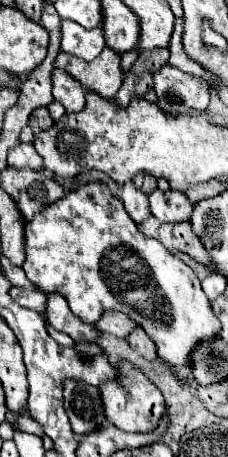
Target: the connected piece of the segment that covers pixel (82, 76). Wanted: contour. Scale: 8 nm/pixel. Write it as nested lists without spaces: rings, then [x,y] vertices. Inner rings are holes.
[[[105,48],[105,52],[101,52],[99,58],[91,62],[59,52],[53,68],[65,70],[83,86],[85,92],[95,92],[107,100],[115,96],[123,80],[123,70],[119,66],[119,54],[113,52],[111,48]]]

